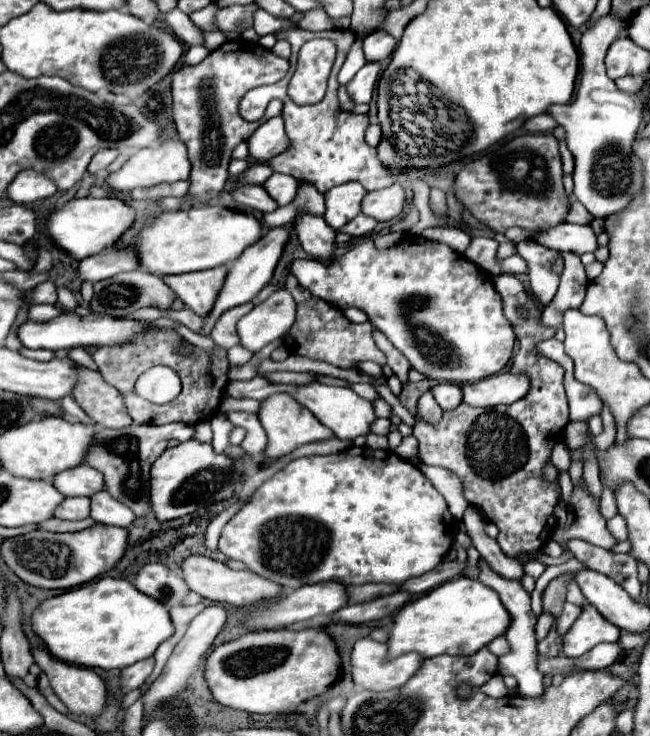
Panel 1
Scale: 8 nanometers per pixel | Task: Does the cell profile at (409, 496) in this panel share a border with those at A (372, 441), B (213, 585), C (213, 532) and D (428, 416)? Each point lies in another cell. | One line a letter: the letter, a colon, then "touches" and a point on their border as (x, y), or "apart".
A: touches (375, 449)
B: touches (266, 577)
C: touches (225, 523)
D: apart

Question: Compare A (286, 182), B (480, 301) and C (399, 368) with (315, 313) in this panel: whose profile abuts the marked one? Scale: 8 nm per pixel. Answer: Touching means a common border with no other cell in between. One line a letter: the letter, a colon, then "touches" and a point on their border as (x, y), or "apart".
A: apart
B: touches (314, 294)
C: touches (378, 347)

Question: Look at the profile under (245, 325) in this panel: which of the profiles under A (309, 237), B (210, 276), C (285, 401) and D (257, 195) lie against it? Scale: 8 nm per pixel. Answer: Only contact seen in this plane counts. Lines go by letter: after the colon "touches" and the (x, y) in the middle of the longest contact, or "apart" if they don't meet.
A: apart
B: apart
C: apart
D: apart

